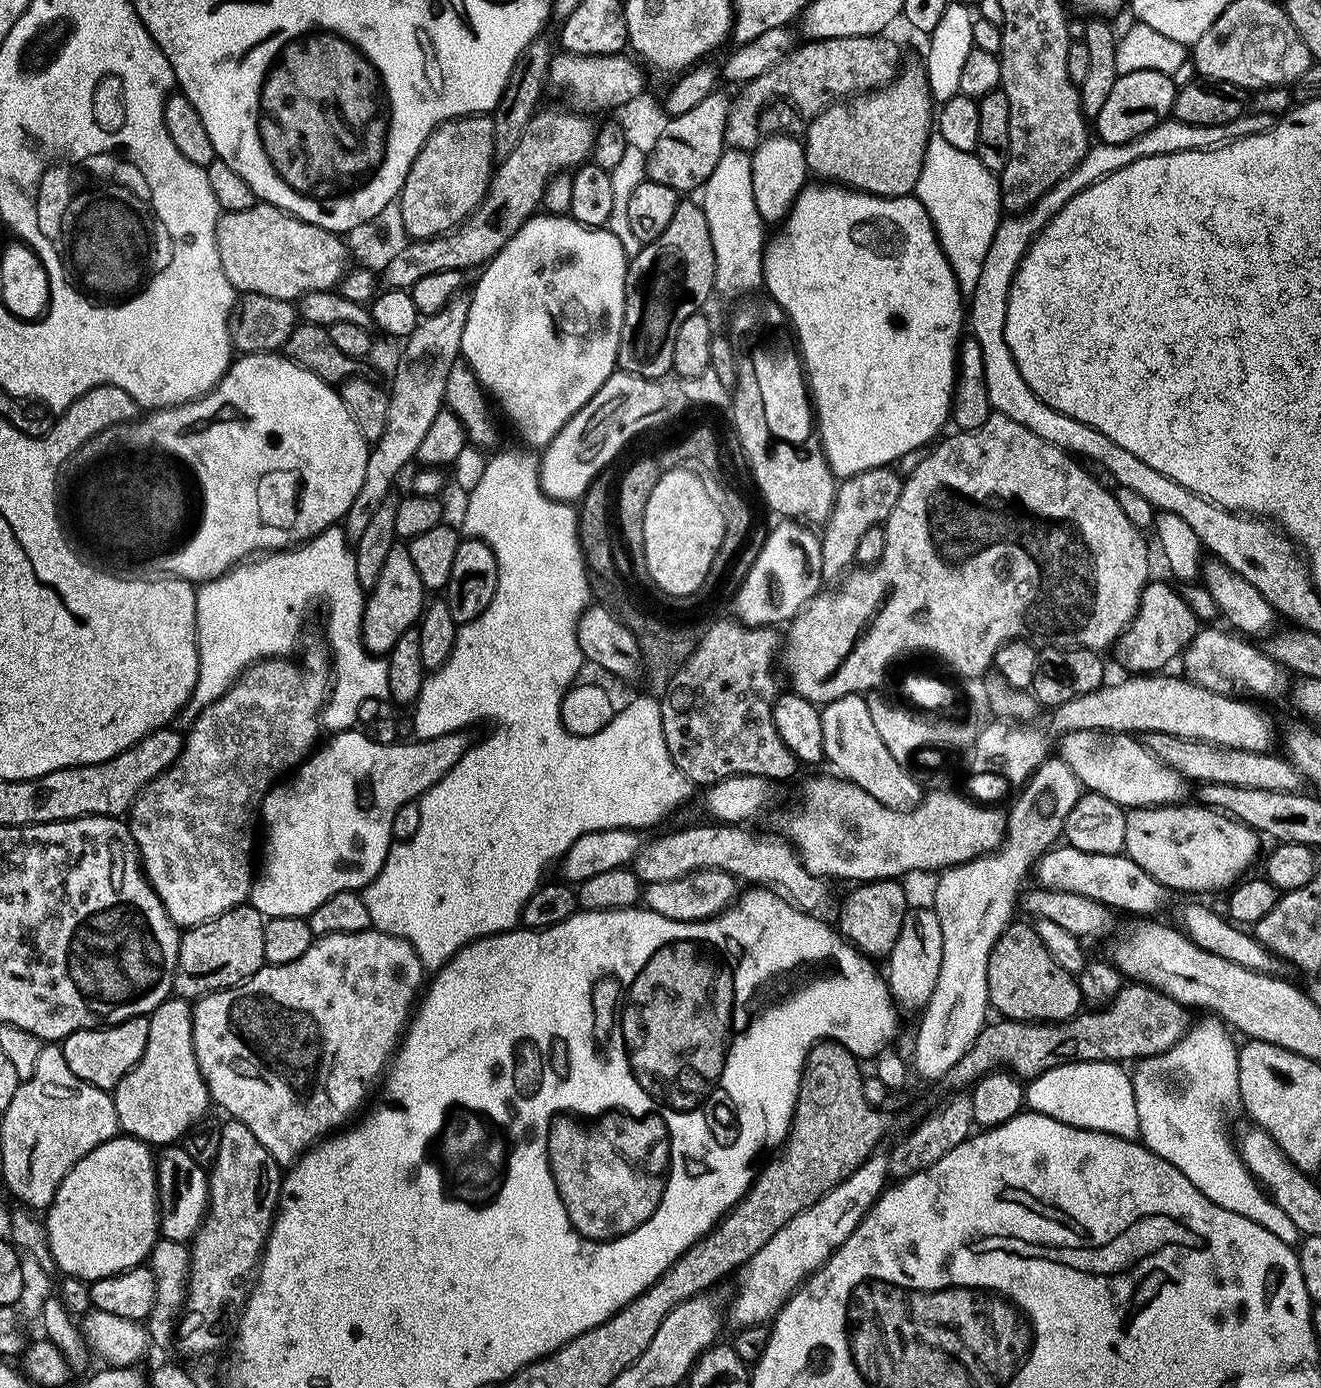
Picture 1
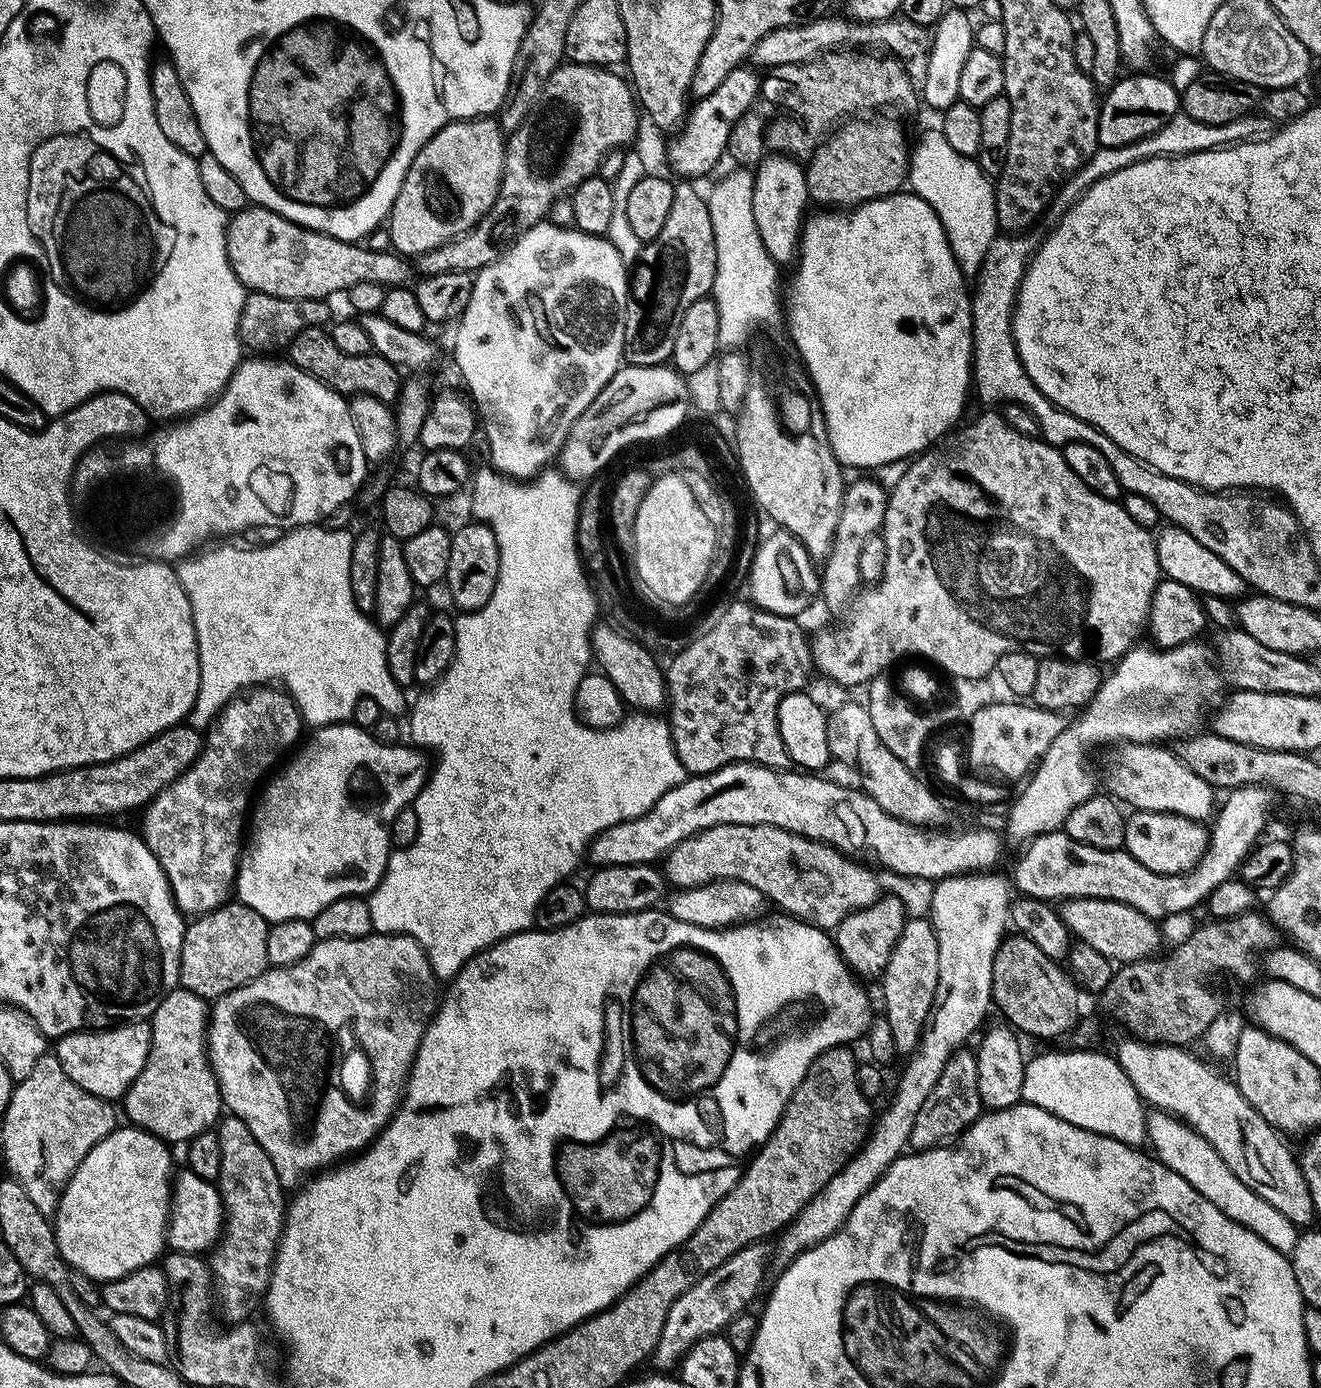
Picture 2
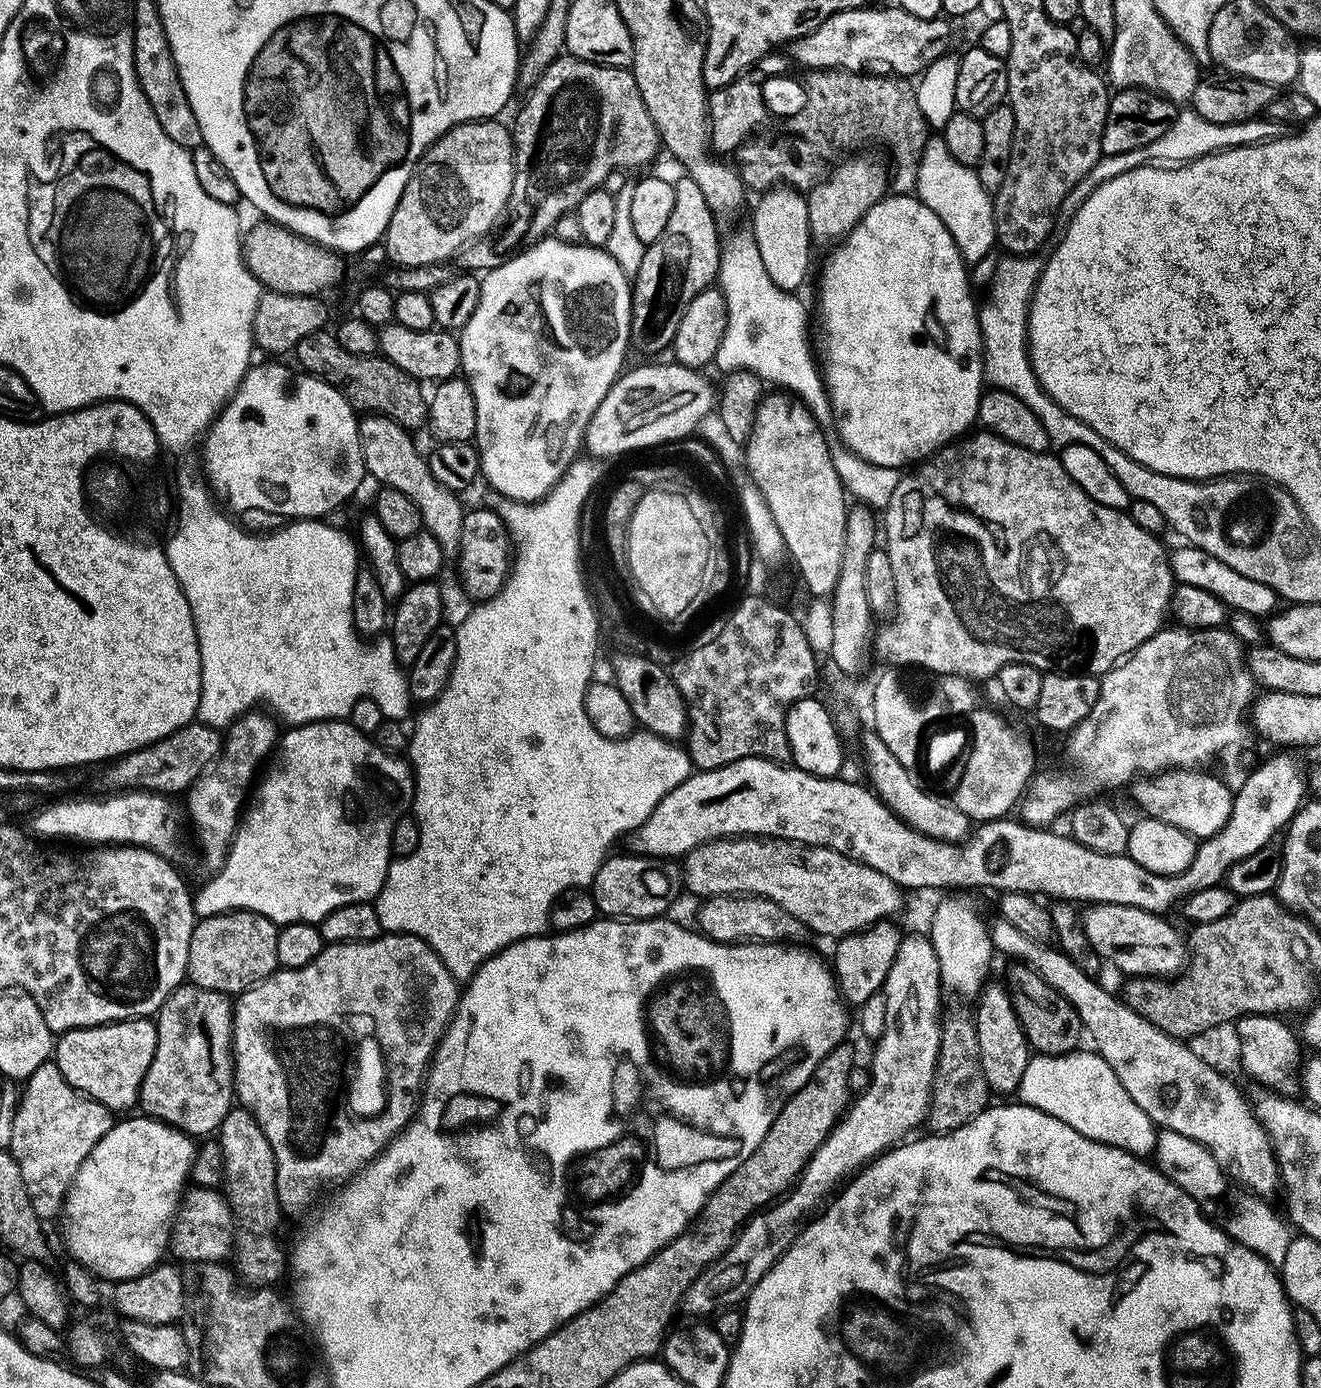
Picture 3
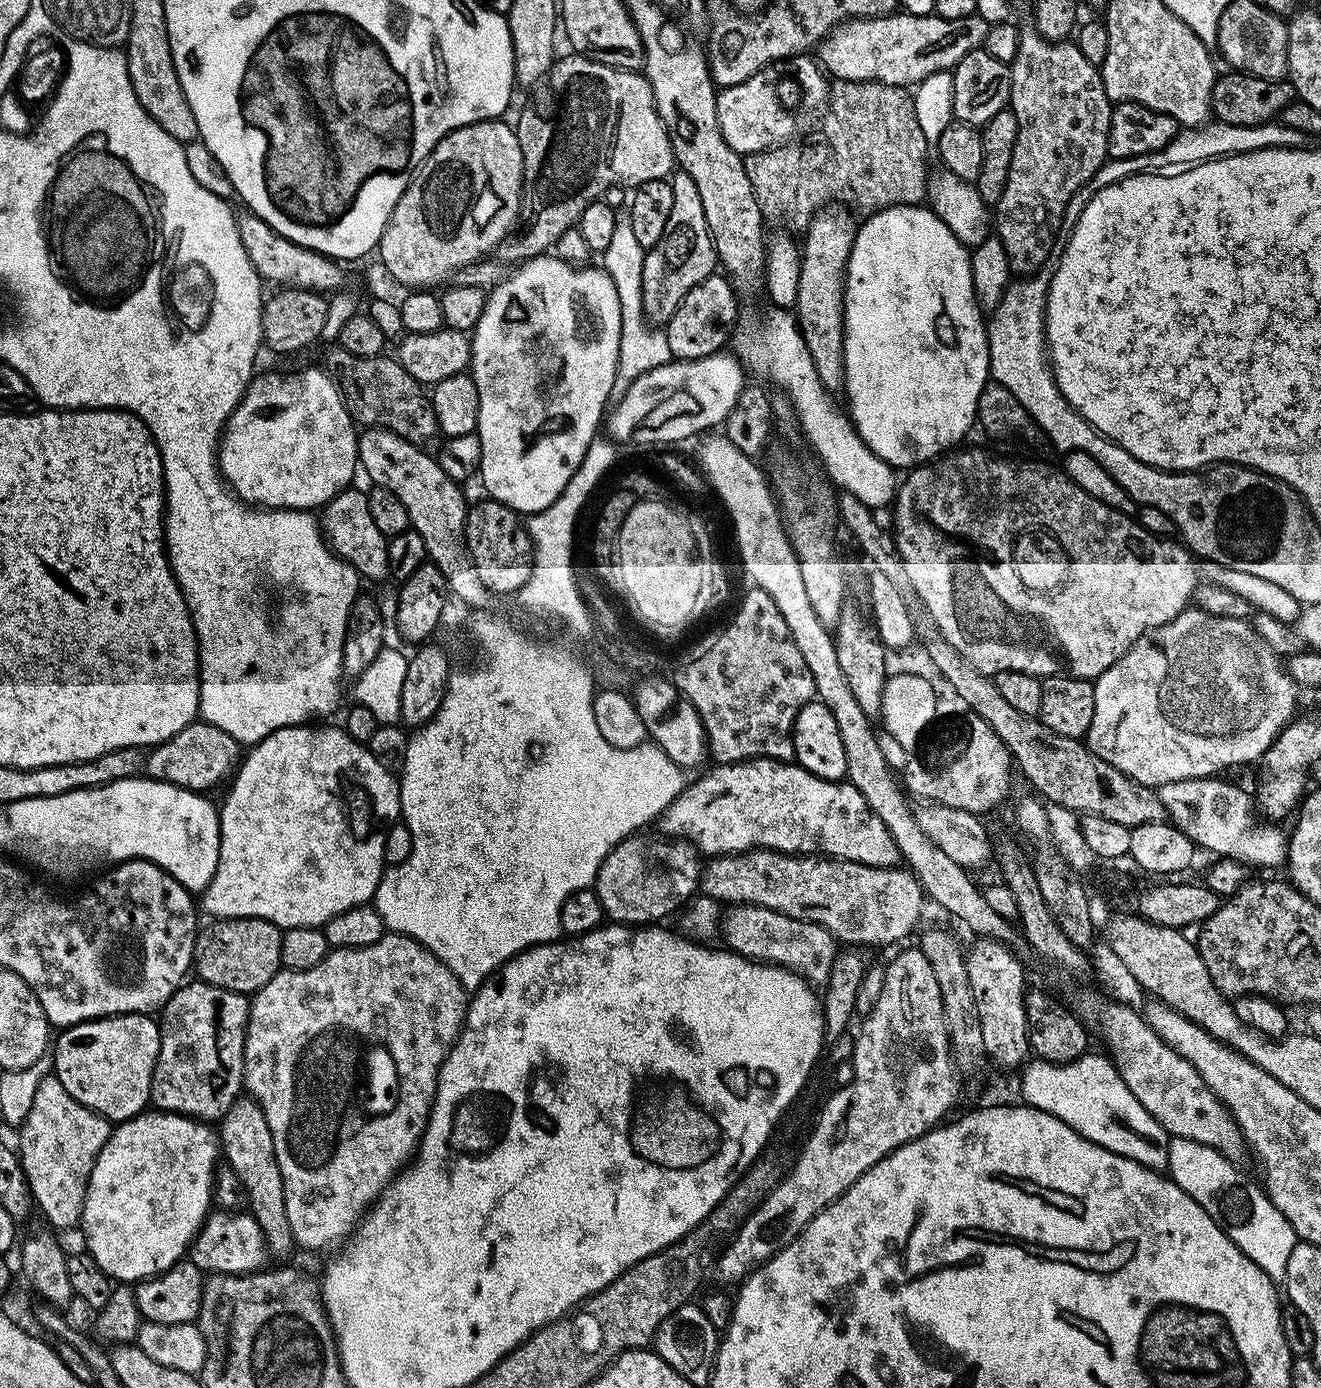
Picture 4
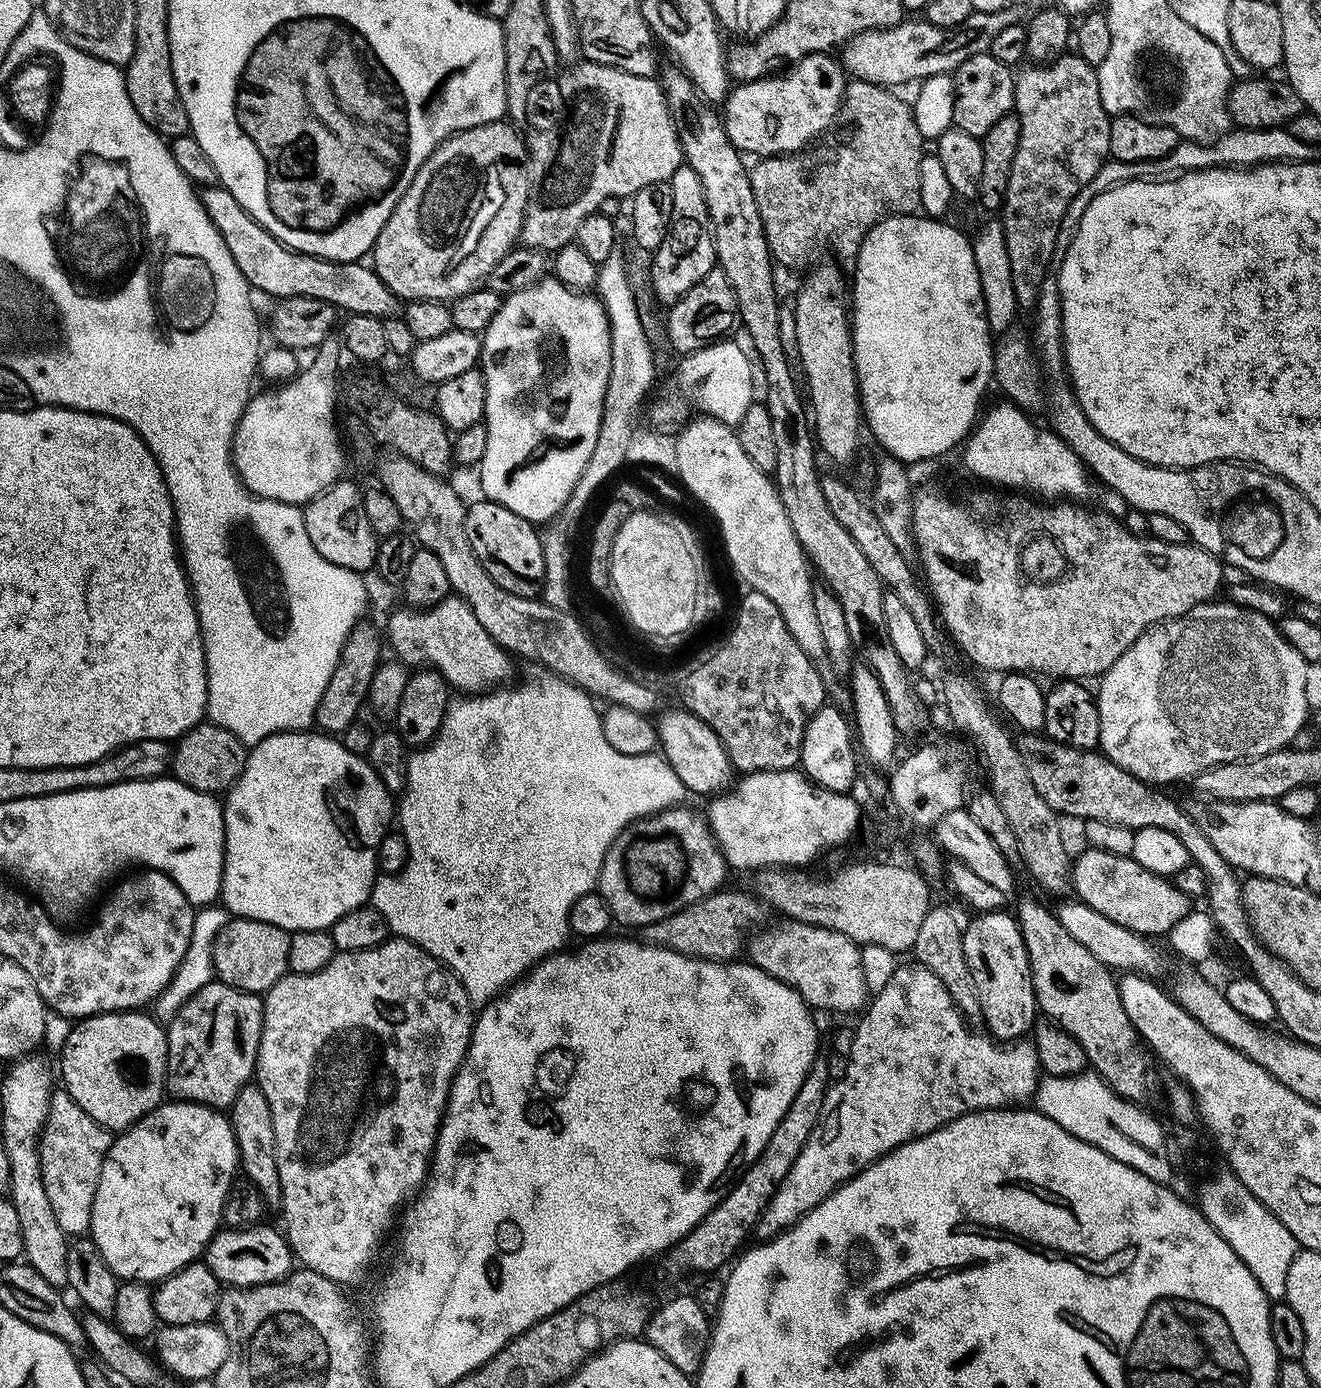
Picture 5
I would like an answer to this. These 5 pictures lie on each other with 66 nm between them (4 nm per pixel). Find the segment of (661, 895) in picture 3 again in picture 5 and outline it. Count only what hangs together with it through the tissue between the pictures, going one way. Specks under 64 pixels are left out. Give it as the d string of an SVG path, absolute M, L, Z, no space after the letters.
M684 807L665 808L662 812L653 812L650 816L633 820L617 834L606 850L600 867L598 891L602 898L606 898L606 906L610 906L612 919L617 925L629 924L636 930L643 929L645 924L670 918L670 914L725 887L724 879L730 875L730 869L711 830L708 829L707 819L701 813L699 816L694 809Z

